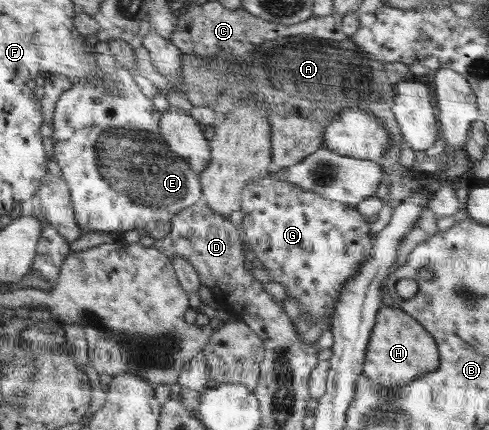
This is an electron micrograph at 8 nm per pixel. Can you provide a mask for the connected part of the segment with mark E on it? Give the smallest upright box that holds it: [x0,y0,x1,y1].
[52,43,201,235]

